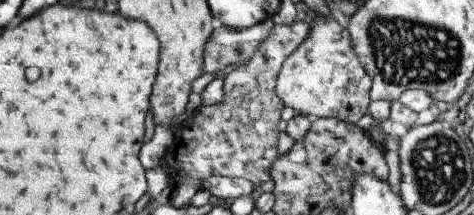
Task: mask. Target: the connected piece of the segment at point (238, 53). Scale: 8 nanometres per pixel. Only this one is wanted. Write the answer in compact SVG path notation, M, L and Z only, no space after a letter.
M270 18L244 28L215 24L202 52L203 73L212 73L230 65L241 68L249 64L250 56L266 40L272 25Z

